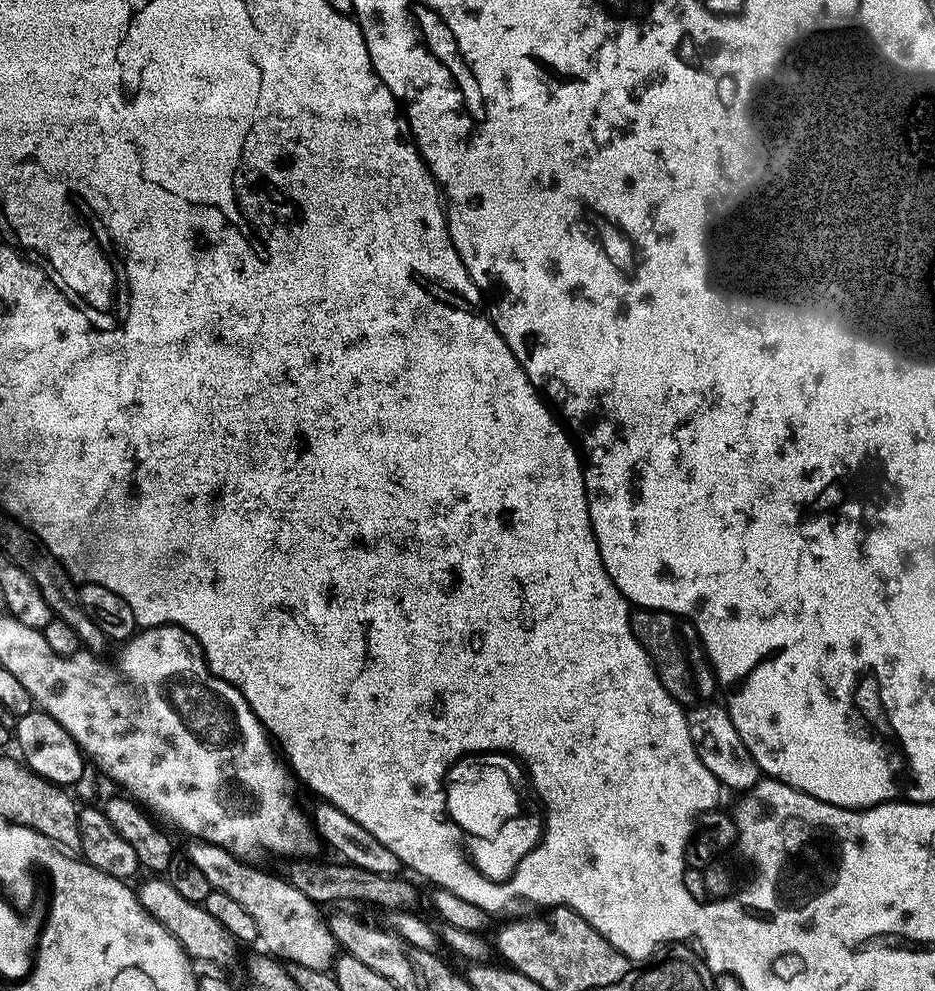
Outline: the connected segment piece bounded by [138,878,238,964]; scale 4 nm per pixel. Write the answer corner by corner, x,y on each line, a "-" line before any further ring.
167,878
148,879
152,880
142,881
140,888
138,884
140,905
184,947
193,961
205,960
208,964
228,964
235,958
238,941
224,929
222,922
210,918
203,904
186,902
186,898
182,898
182,894
178,894
178,890
170,886

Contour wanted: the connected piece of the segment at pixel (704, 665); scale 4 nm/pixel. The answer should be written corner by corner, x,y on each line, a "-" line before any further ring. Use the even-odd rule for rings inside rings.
636,608
632,612
632,635
648,651
649,661
660,675
665,693
681,706
695,706
711,701
715,697
712,695
717,695
718,685
716,674
712,670
712,661
704,654
704,645
693,639
691,635
688,637
683,627
685,628
685,625
681,617
675,616
673,612
659,612
653,608

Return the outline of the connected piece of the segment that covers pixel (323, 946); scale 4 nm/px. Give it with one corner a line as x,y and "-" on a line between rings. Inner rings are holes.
195,838
187,841
186,855
207,880
213,890
222,894
230,894
234,902
238,902
254,918
254,926
258,926
259,943
269,957
288,964
310,966
314,970
326,970
331,967
338,950
335,938
330,934
327,921
321,916
317,905
310,898
296,890
284,877
275,872
263,872
247,859
234,852
228,852
222,846
214,846
205,840

